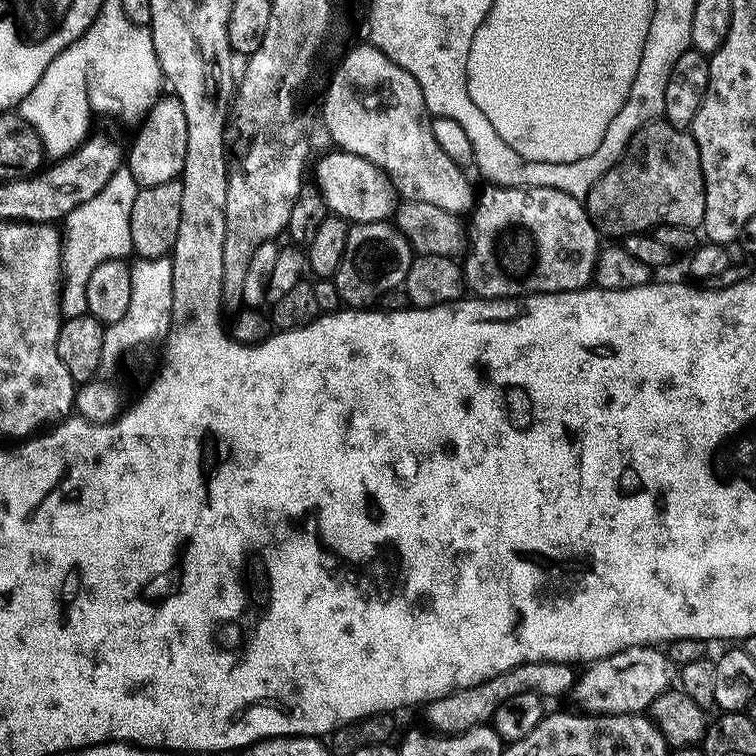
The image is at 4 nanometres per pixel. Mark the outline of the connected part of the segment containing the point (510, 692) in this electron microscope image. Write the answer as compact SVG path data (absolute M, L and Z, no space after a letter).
M553 660L519 664L478 686L463 688L437 700L428 701L426 711L429 722L433 724L429 725L440 734L455 734L478 728L487 725L498 710L498 706L502 706L502 702L506 702L509 698L514 698L514 694L537 692L539 696L545 698L560 696L563 692L571 693L576 687L577 679L577 669L570 664L559 664Z

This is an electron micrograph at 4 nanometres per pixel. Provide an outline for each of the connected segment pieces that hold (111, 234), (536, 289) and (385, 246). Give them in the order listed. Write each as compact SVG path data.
M120 167L110 182L90 200L84 202L62 221L62 296L65 301L79 305L86 294L86 282L90 274L107 260L124 260L133 255L130 238L130 210L134 210L134 198L138 187L130 169Z
M488 186L481 196L479 193L475 197L471 214L462 273L473 297L514 300L521 296L577 292L593 283L602 236L592 225L587 207L568 192L557 188Z
M379 220L352 224L348 229L346 250L334 275L341 301L356 310L375 305L386 290L403 285L413 259L414 253L408 240L391 223Z

